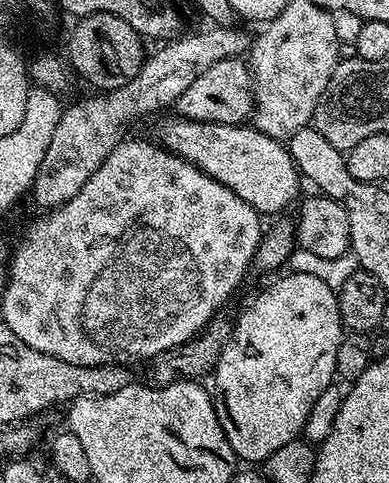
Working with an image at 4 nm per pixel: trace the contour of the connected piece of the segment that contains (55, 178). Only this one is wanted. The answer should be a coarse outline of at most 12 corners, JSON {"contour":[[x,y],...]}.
{"contour":[[239,26],[181,34],[128,84],[61,110],[36,174],[40,209],[94,177],[135,119],[169,110]]}

